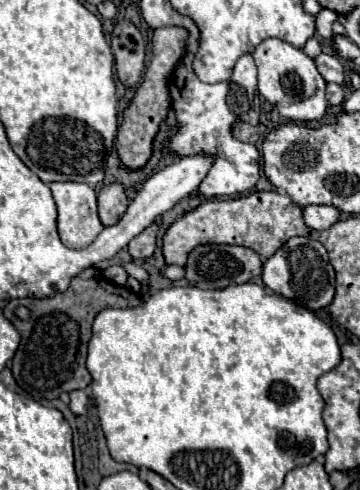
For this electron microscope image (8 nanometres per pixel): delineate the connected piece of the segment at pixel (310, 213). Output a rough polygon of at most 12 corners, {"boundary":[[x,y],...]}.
{"boundary":[[306,206],[312,230],[330,228],[340,216],[334,206]]}

